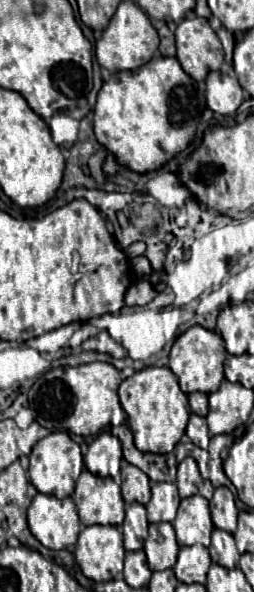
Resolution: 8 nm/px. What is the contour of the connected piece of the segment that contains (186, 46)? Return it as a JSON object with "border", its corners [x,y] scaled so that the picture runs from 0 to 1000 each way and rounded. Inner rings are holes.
{"border":[[[728,30],[697,51],[697,101],[760,135],[807,135],[815,122],[870,115],[878,78],[807,30]]]}

